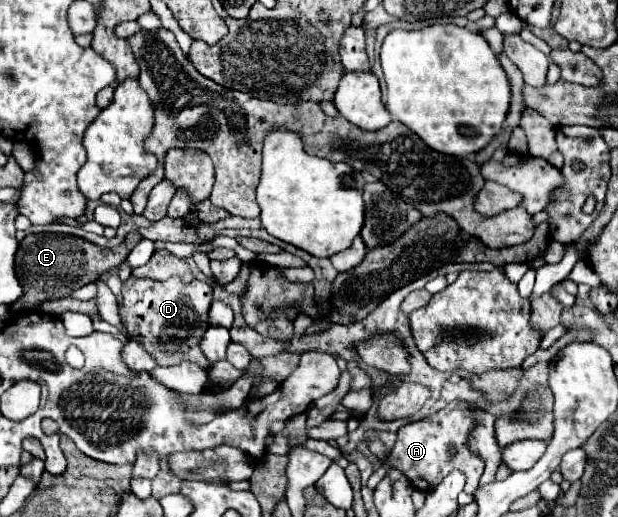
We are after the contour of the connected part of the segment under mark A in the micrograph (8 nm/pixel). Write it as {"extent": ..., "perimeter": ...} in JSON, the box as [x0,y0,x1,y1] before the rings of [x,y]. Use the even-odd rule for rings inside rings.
{"extent":[387,401,485,493],"perimeter":[[[451,401],[445,409],[429,415],[427,419],[407,423],[405,427],[401,427],[397,431],[397,441],[395,441],[389,461],[387,461],[389,467],[397,467],[401,473],[405,473],[409,477],[409,481],[417,489],[421,489],[425,493],[435,489],[441,483],[441,479],[445,479],[453,469],[459,469],[467,475],[467,493],[473,493],[479,485],[485,463],[475,451],[467,449],[463,443],[467,443],[469,433],[477,425],[477,417],[473,415],[473,411],[479,407],[481,405],[473,405],[467,401]],[[449,445],[457,447],[457,455],[453,459],[447,453]]]}

